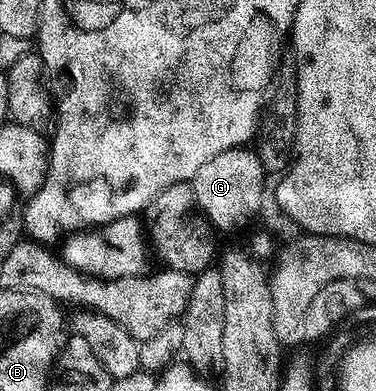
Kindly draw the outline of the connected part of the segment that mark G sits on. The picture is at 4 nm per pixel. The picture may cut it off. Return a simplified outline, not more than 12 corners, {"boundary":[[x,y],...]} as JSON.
{"boundary":[[251,147],[226,149],[191,180],[217,230],[244,227],[268,174]]}

